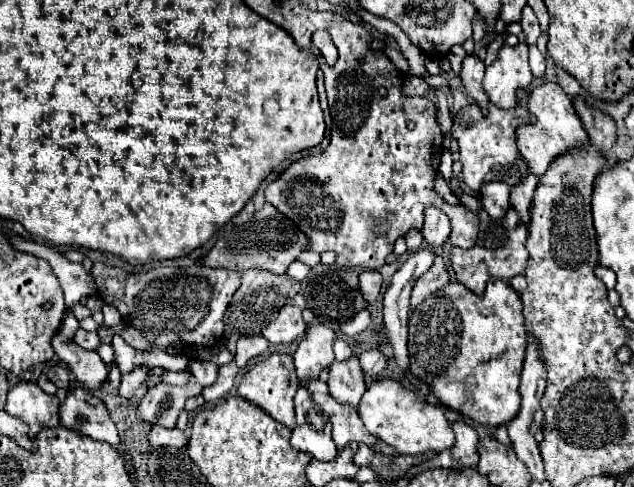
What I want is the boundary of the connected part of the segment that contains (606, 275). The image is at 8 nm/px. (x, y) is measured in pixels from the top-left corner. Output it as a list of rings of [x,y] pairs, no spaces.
[[[598,267],[598,269],[596,269],[596,277],[600,277],[600,281],[606,285],[608,291],[614,289],[614,285],[616,285],[616,277],[614,277],[614,273],[612,273],[610,269],[606,269],[606,267]]]

